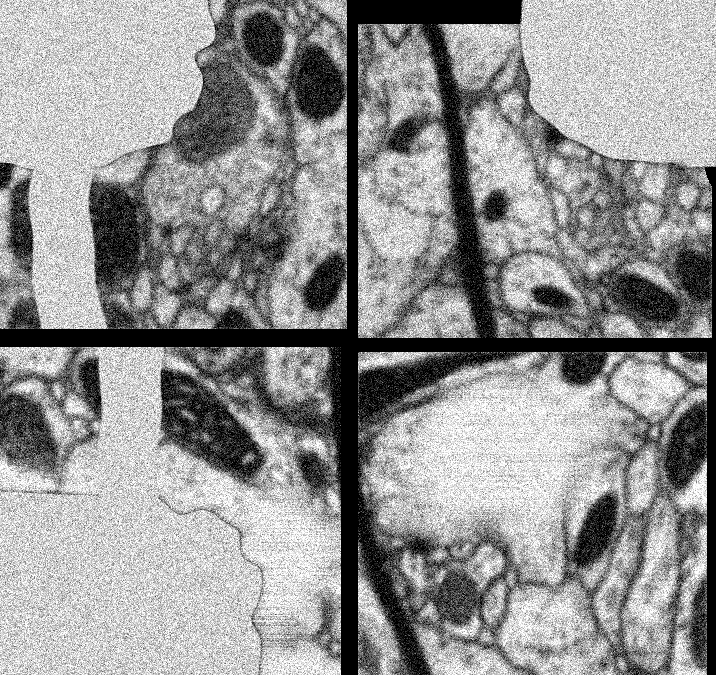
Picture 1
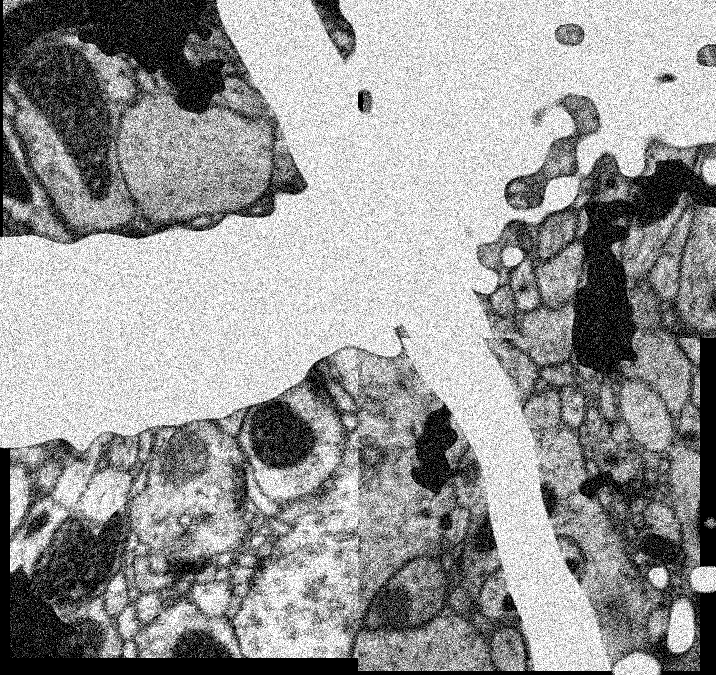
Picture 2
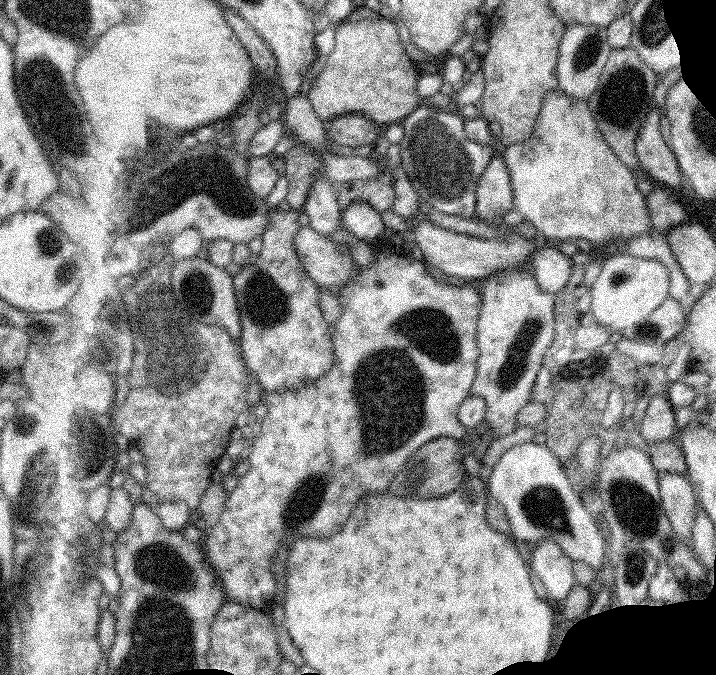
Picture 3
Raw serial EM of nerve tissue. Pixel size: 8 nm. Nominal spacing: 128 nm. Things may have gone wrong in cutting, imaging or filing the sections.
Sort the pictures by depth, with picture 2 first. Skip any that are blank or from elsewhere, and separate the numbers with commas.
2, 1, 3

